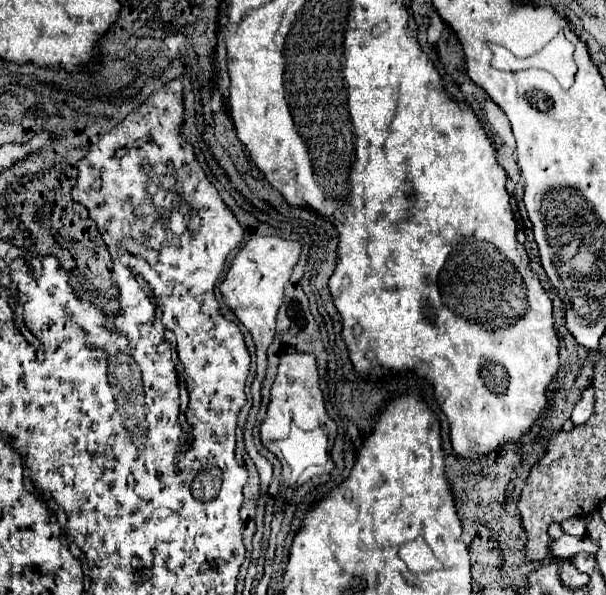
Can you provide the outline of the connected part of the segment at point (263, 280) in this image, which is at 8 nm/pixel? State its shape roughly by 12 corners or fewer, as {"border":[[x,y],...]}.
{"border":[[253,235],[221,295],[267,369],[301,243]]}

